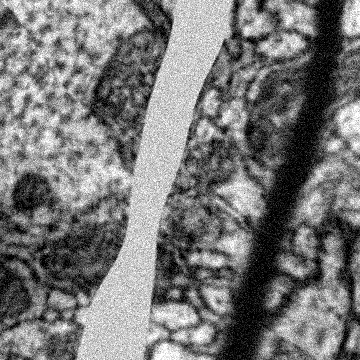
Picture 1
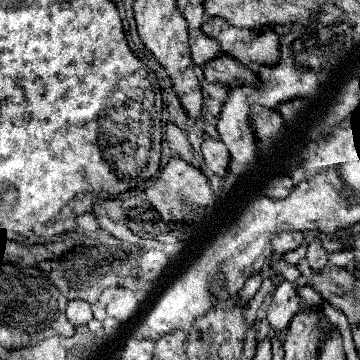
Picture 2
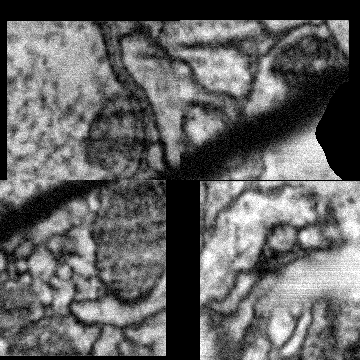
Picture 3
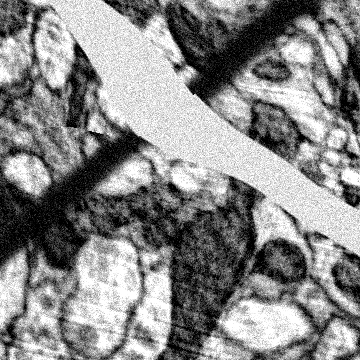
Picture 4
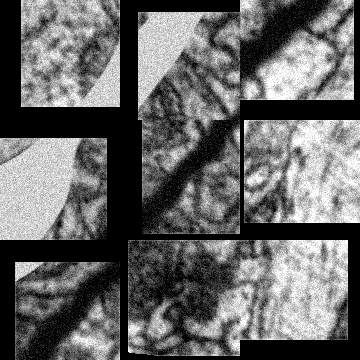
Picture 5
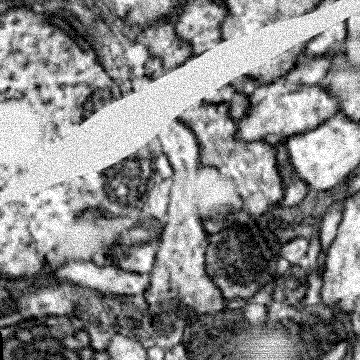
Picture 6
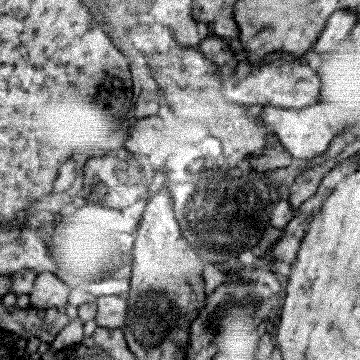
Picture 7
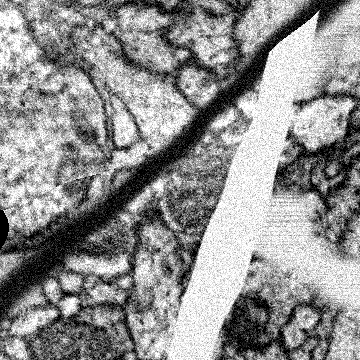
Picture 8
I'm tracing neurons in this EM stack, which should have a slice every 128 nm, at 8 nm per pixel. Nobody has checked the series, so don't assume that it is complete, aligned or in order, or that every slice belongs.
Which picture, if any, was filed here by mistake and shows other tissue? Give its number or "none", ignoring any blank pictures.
4

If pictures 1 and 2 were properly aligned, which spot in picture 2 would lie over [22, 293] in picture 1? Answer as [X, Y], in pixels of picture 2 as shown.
[47, 301]

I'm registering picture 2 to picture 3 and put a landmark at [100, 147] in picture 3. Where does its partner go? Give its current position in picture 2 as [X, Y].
[111, 128]

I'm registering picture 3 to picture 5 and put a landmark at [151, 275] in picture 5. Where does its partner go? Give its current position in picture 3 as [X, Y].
[149, 289]

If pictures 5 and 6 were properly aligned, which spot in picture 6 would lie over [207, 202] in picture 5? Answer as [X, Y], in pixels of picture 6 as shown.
[227, 269]

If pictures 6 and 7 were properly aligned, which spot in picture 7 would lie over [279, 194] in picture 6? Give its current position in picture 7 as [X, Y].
[270, 156]

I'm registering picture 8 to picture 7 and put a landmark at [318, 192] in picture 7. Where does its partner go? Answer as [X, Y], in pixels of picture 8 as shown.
[341, 180]

